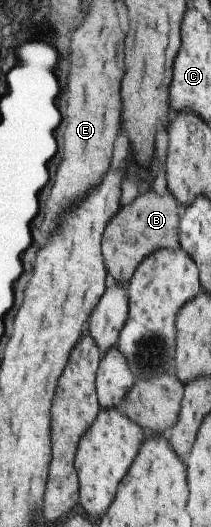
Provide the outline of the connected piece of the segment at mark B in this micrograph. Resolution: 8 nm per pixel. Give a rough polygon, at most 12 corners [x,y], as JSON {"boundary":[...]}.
{"boundary":[[143,192],[105,227],[105,271],[125,288],[139,262],[177,250],[181,208]]}

